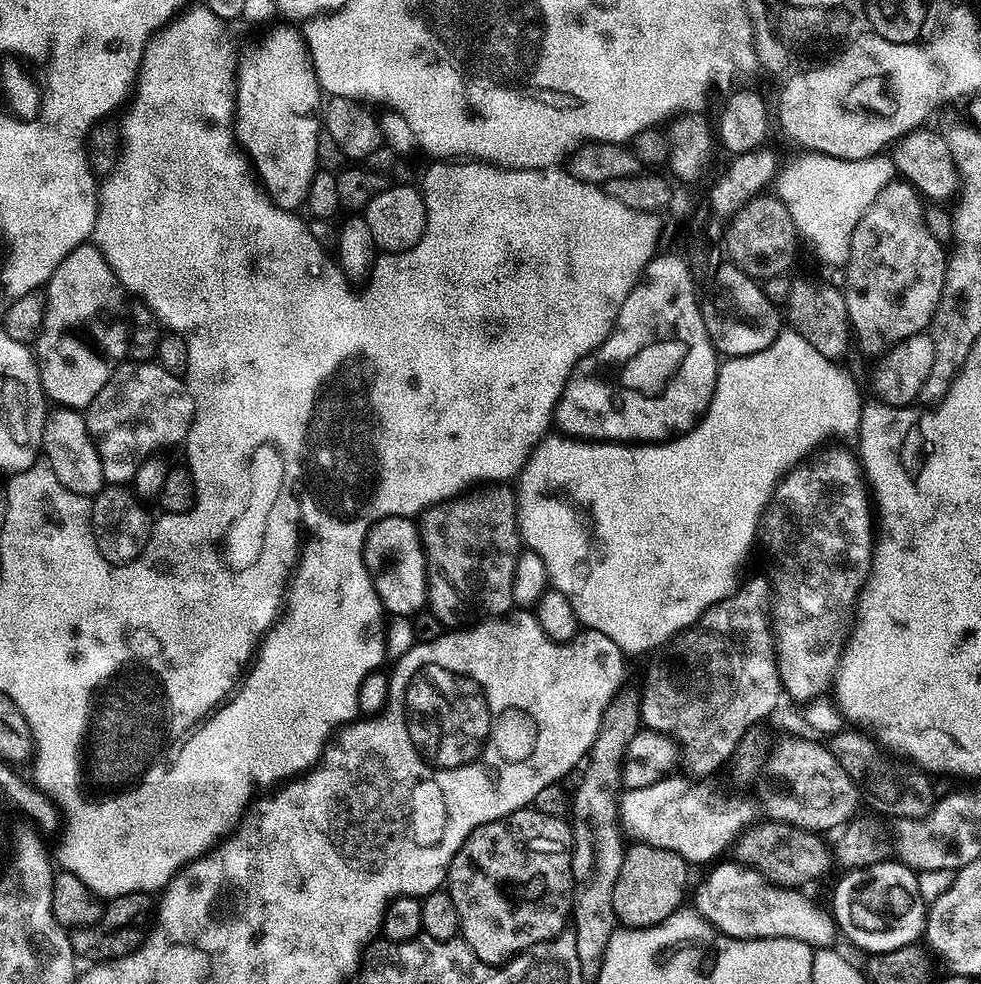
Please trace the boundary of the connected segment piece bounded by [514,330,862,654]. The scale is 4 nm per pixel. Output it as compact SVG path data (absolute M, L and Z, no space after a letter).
M782 330L775 338L774 342L770 342L768 350L758 350L758 354L750 354L749 356L734 356L723 361L724 365L719 365L718 371L714 376L714 383L712 386L712 406L704 412L700 417L699 424L692 428L691 431L684 433L683 436L678 436L663 442L654 444L641 444L639 442L589 442L586 440L578 440L563 434L549 434L537 444L536 449L528 456L528 461L524 464L524 468L520 471L520 475L514 484L514 491L516 493L516 524L520 527L520 538L523 547L529 552L536 552L538 558L542 558L542 562L546 566L546 574L548 575L548 582L551 587L557 588L562 594L566 594L566 598L570 598L570 606L574 606L576 619L585 629L593 628L598 630L598 634L608 634L610 642L619 645L621 652L631 654L631 652L648 652L651 653L659 646L663 646L672 639L679 631L681 625L692 626L695 621L692 616L698 612L701 616L700 607L708 603L708 599L712 596L720 596L726 598L724 591L732 588L732 575L738 570L743 569L744 564L744 544L753 543L754 530L760 527L760 518L764 514L764 508L768 504L768 499L772 496L773 489L776 488L780 482L780 477L785 472L795 468L797 464L801 463L805 458L813 455L828 440L831 436L852 436L855 437L860 430L860 409L862 407L862 399L860 400L860 388L856 385L856 380L844 368L839 368L835 359L818 354L818 350L814 350L814 346L810 346L810 342L806 342L806 338L802 338L802 334L791 330Z

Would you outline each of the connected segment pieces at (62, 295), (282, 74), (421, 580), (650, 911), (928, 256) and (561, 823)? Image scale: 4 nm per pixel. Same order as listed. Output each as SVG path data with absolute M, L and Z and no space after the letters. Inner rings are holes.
M92 242L80 244L70 250L66 258L62 258L58 270L54 270L54 274L48 279L46 291L46 322L34 345L36 362L40 365L40 385L44 387L45 397L53 405L86 410L90 402L98 398L98 390L106 386L108 379L128 356L130 324L129 321L124 321L126 293L114 270L110 270L110 262L106 262L104 255Z
M299 27L272 28L257 44L241 51L236 70L236 119L234 131L241 148L244 149L263 189L279 206L296 210L307 201L310 182L315 178L318 165L318 138L322 131L322 120L318 115L321 107L322 89L312 65L309 41Z
M387 516L376 521L364 539L364 565L372 573L372 585L384 603L385 613L410 618L425 607L428 598L428 575L420 529L415 519Z
M639 842L625 847L622 870L618 870L618 882L614 882L614 914L617 921L625 928L649 928L651 924L662 922L670 918L670 914L680 911L685 903L684 891L688 888L688 871L690 868L686 861L665 848Z
M894 178L887 186L885 186L878 194L878 198L874 198L874 202L870 202L870 206L866 210L866 214L862 214L862 218L858 222L858 226L854 226L854 234L850 238L850 258L846 265L848 277L842 283L842 291L844 293L844 301L846 302L846 310L848 311L848 323L850 325L851 335L860 343L860 348L864 352L869 352L872 358L879 357L881 354L893 348L898 342L902 342L911 336L921 335L931 325L932 316L936 313L936 308L940 304L940 295L944 289L944 275L948 269L948 261L946 259L946 248L941 241L934 238L934 234L930 234L930 230L924 221L924 211L922 205L922 196L920 192L903 178Z
M534 806L520 808L500 820L478 826L454 854L448 867L446 891L454 898L454 906L458 906L460 936L484 964L499 966L530 946L552 940L565 931L574 895L571 826L563 816L542 814Z

